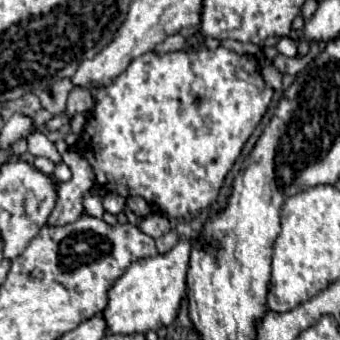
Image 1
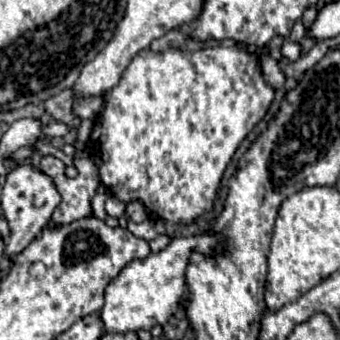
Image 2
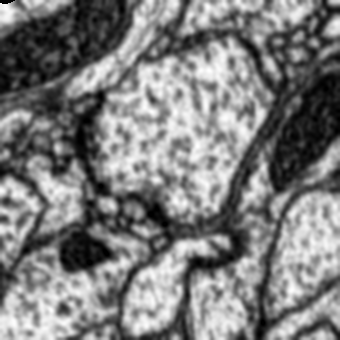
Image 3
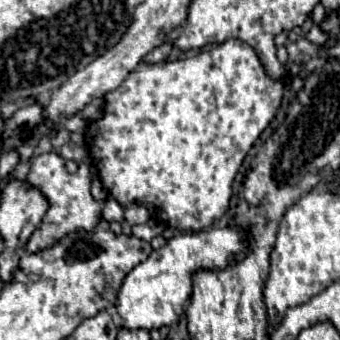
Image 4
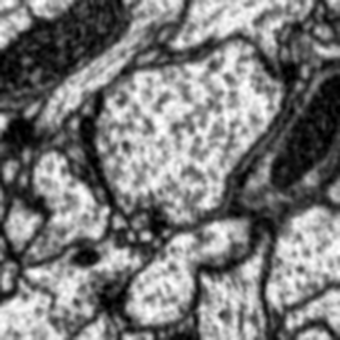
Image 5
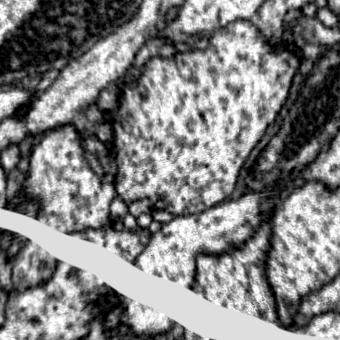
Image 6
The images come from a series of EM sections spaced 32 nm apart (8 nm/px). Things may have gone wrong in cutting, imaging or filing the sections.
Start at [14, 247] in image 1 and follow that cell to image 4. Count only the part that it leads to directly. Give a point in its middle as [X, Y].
[21, 211]

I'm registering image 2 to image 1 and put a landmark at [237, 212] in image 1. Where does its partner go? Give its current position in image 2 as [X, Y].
[232, 210]

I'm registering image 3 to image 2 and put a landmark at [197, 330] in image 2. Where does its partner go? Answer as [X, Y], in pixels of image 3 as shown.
[192, 336]

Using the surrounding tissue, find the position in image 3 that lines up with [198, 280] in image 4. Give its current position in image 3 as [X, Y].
[194, 281]

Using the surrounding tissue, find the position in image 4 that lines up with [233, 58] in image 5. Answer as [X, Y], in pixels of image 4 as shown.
[231, 58]

